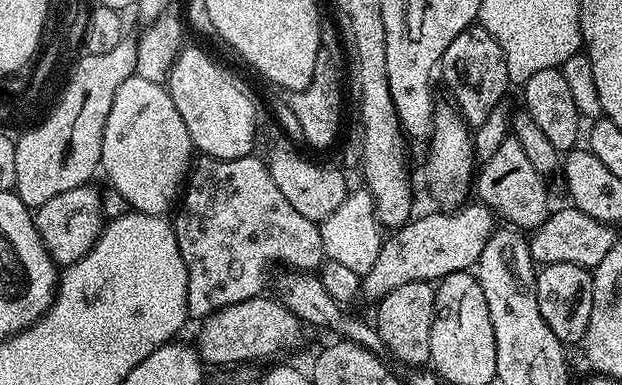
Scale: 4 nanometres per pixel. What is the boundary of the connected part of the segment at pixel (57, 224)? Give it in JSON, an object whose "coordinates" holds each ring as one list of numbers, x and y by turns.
{"coordinates":[[84,184,75,186,75,190,63,190,63,194,55,194,51,202,43,202,43,206,36,209,37,232,41,235,41,240,54,264,74,264,89,253,91,246,95,246,95,242,101,237,102,228,107,223,101,197,102,193,98,189]]}

